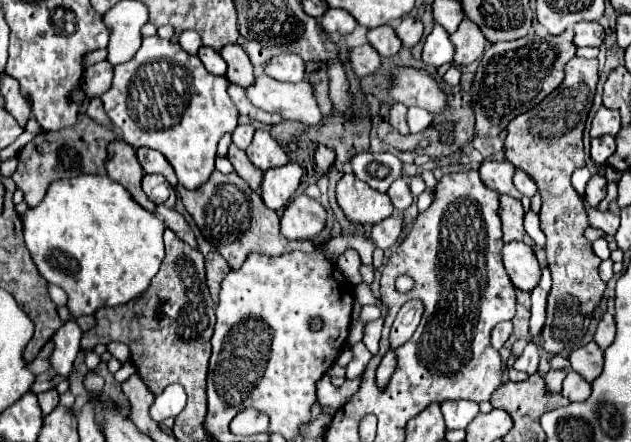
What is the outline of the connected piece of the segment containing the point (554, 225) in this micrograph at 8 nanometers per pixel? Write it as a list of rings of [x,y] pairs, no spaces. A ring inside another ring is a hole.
[[[575,56],[565,64],[565,80],[561,86],[545,96],[533,110],[519,114],[507,126],[505,156],[515,168],[533,176],[543,198],[539,218],[541,230],[547,236],[545,250],[553,276],[553,288],[549,292],[547,322],[541,332],[541,340],[543,348],[551,354],[573,350],[581,344],[589,318],[605,292],[605,282],[599,278],[601,260],[595,256],[591,242],[583,236],[583,230],[589,226],[583,196],[579,196],[571,186],[571,174],[585,166],[583,128],[593,104],[597,82],[597,60]]]

